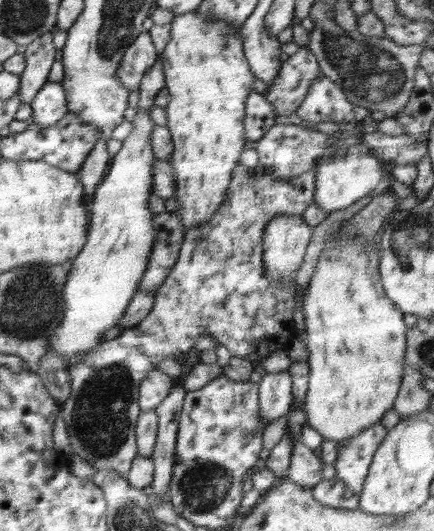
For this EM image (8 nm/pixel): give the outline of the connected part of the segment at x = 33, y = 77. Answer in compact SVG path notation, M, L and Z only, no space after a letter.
M53 24L51 30L45 32L45 35L32 41L23 55L26 59L26 66L20 75L19 97L21 104L29 104L39 92L41 86L47 82L51 65L55 63L55 45L53 44L53 33L58 27Z

